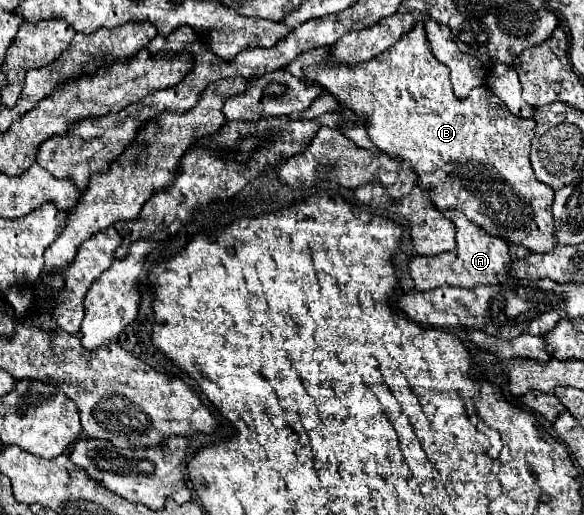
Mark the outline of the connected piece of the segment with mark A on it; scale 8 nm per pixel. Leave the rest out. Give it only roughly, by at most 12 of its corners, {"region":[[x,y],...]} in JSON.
{"region":[[448,213],[456,253],[412,257],[418,291],[507,283],[508,243]]}

